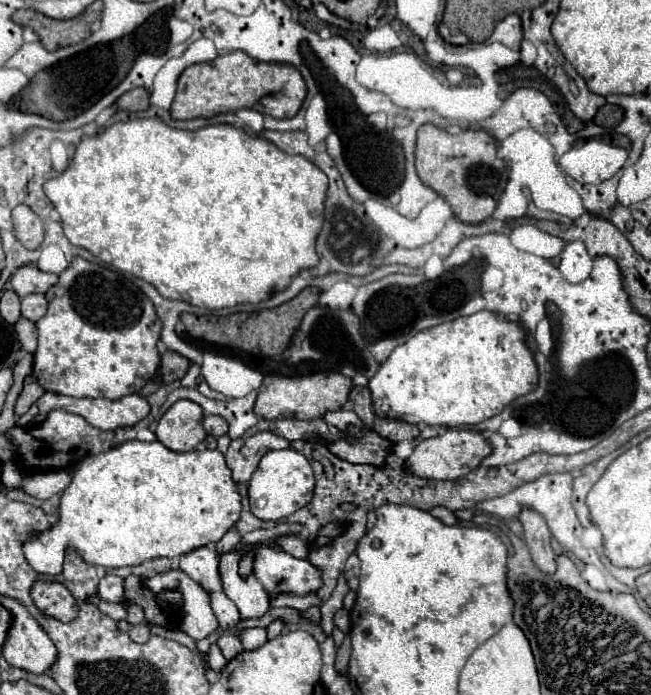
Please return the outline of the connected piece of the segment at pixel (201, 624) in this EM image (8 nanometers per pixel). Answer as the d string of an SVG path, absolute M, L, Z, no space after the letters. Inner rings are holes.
M184 571L158 573L146 581L150 591L160 593L162 589L180 589L184 603L180 609L180 629L190 637L204 639L218 629L218 621L210 609L208 593L192 581Z

